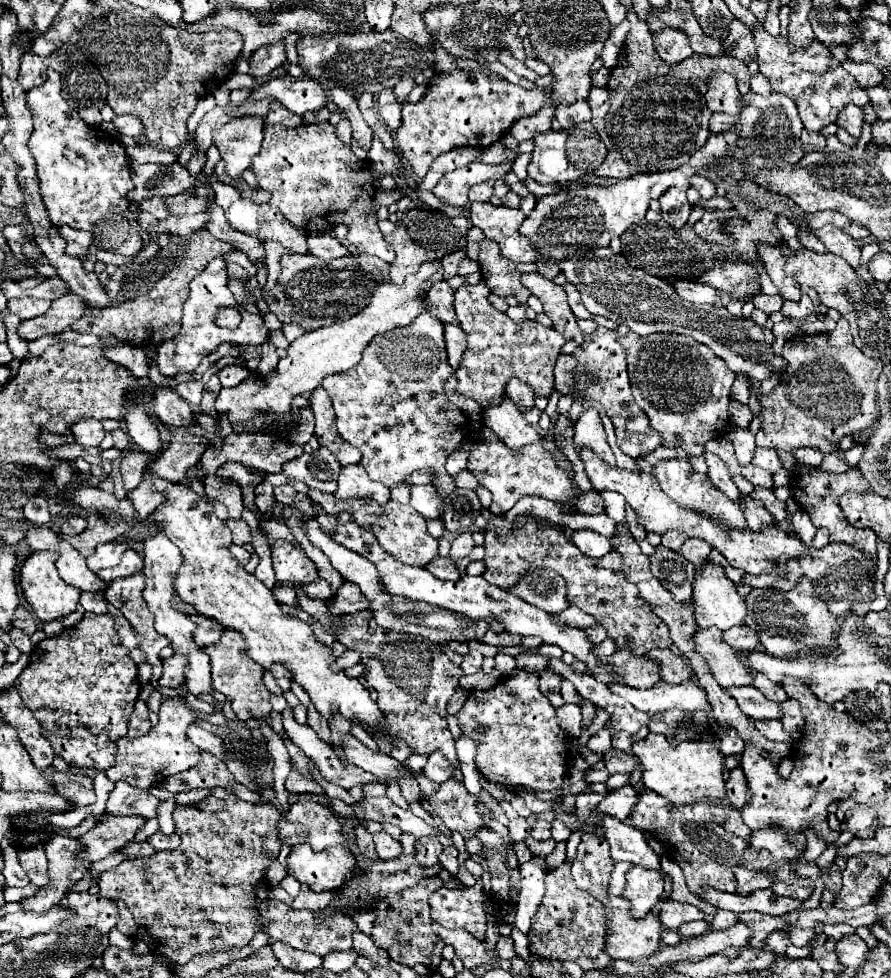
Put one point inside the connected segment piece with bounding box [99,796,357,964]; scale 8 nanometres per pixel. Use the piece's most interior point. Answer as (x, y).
(210, 893)

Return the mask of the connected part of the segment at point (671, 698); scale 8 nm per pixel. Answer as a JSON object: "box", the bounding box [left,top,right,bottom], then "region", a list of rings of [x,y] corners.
{"box":[611,680,711,714],"region":[[[661,680],[661,684],[655,684],[653,688],[647,688],[647,690],[613,684],[611,692],[625,698],[637,710],[647,712],[647,714],[665,712],[669,708],[711,710],[707,692],[703,692],[703,688],[699,688],[699,684],[695,680],[685,680],[681,684],[667,684],[665,680]]]}

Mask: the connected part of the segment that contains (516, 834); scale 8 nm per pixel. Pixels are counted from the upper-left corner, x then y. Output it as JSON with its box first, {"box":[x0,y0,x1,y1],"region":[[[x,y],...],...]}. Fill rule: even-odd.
{"box":[497,800,531,842],"region":[[[497,800],[497,802],[501,804],[503,812],[507,814],[509,822],[511,822],[511,838],[513,838],[513,842],[523,842],[525,838],[529,838],[531,826],[527,824],[527,820],[521,818],[521,816],[513,810],[513,806],[511,806],[507,800]]]}

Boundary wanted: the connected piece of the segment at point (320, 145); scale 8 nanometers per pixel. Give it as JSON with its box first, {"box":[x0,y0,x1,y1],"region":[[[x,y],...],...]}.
{"box":[251,122,395,262],"region":[[[329,122],[303,124],[299,128],[283,128],[281,124],[265,126],[263,146],[251,170],[259,186],[273,194],[269,204],[281,210],[295,228],[315,236],[331,232],[337,224],[347,224],[351,246],[375,254],[385,262],[395,260],[395,250],[385,242],[377,226],[377,216],[363,214],[373,206],[379,180],[365,162],[343,146]]]}

